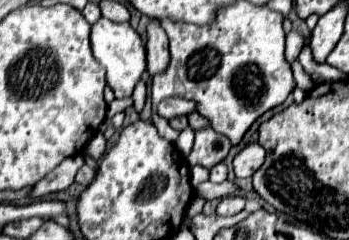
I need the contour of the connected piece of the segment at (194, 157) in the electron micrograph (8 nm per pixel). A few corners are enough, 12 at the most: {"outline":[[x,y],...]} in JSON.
{"outline":[[211,127],[195,133],[189,165],[207,169],[221,163],[231,149],[225,135]]}

